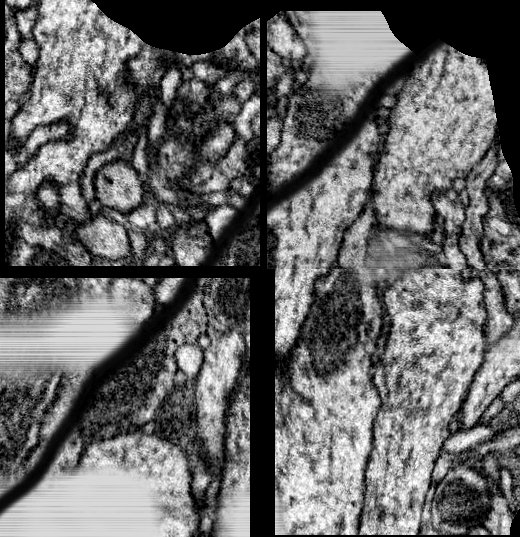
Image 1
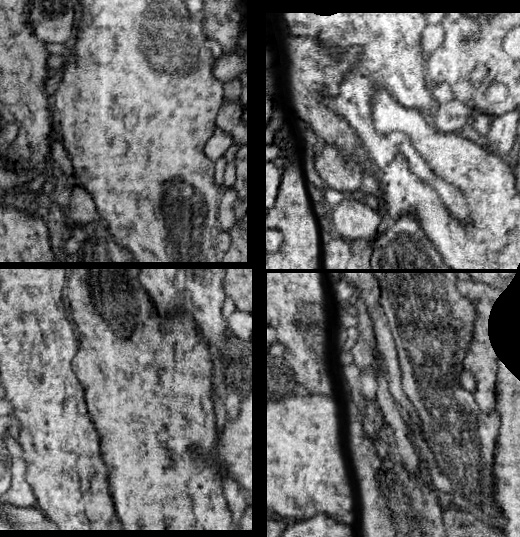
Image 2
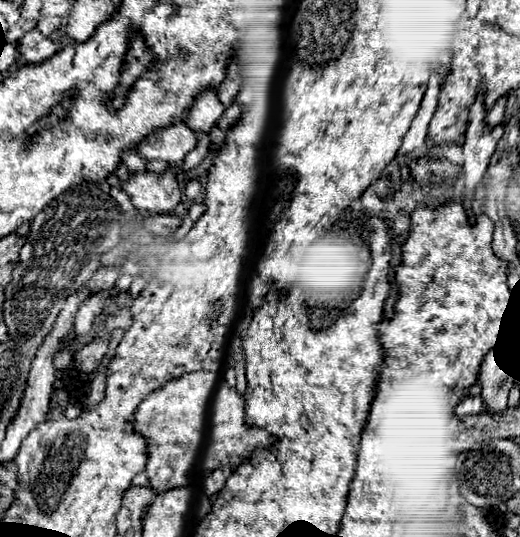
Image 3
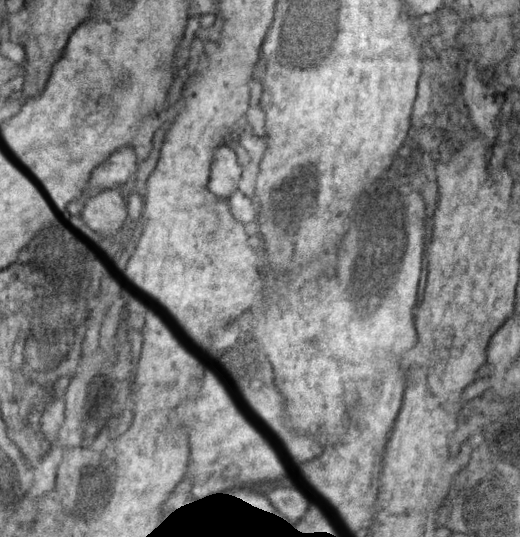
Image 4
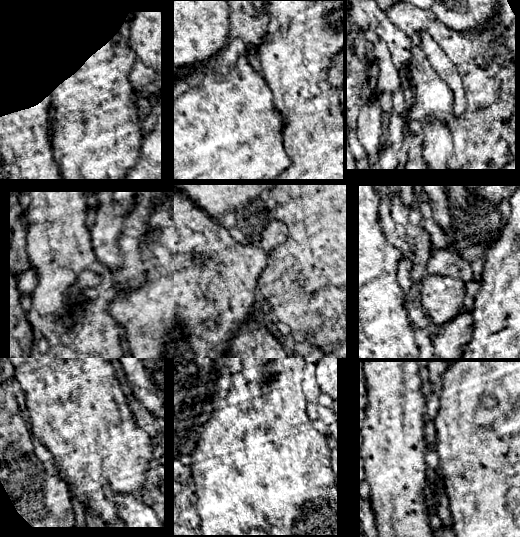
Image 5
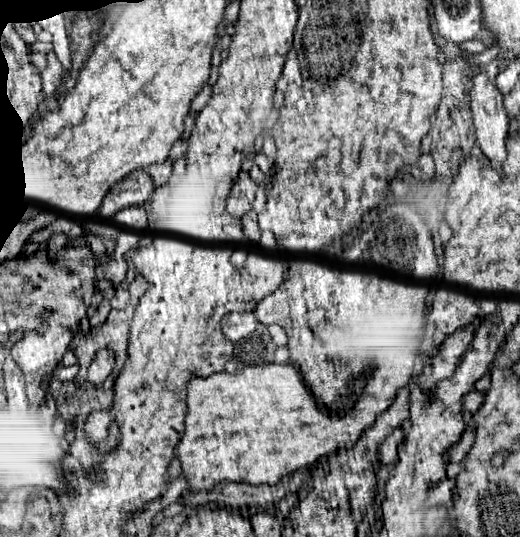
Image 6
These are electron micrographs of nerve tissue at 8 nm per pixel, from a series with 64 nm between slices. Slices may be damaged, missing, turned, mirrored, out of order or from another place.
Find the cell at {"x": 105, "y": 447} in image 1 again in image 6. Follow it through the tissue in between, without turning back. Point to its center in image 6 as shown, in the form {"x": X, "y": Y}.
{"x": 254, "y": 428}

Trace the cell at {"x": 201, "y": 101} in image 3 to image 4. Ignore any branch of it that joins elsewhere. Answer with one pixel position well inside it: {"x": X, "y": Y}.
{"x": 142, "y": 145}

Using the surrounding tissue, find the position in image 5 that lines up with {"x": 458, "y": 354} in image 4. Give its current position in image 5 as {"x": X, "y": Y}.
{"x": 55, "y": 312}

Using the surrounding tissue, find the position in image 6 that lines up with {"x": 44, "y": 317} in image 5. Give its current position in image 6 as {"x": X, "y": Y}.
{"x": 478, "y": 360}

